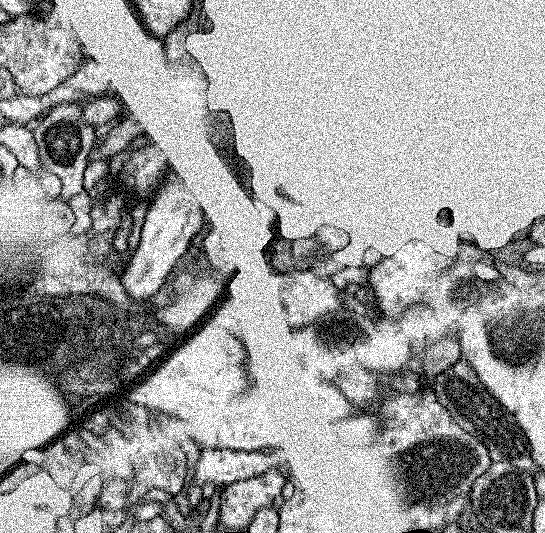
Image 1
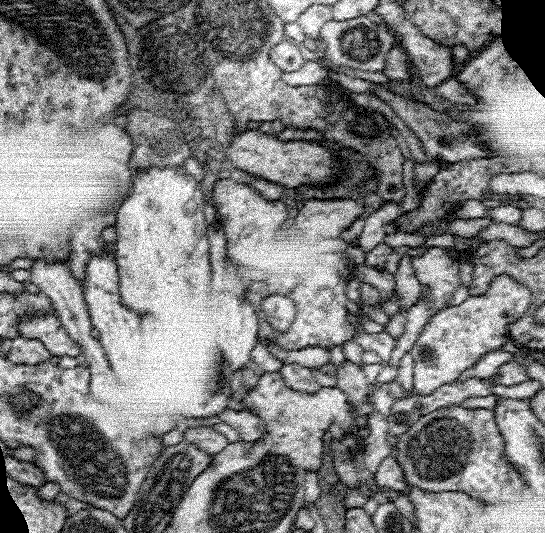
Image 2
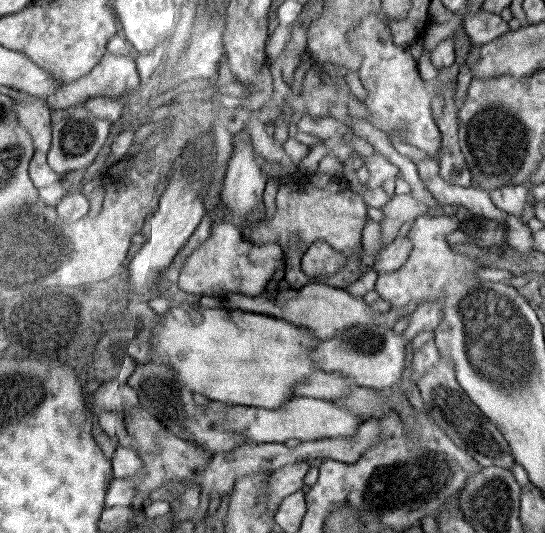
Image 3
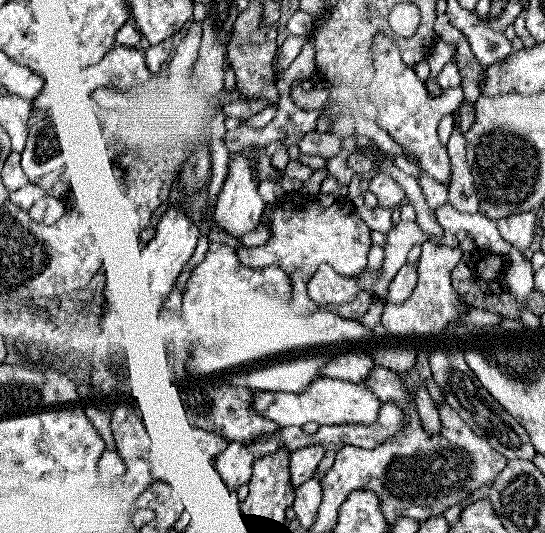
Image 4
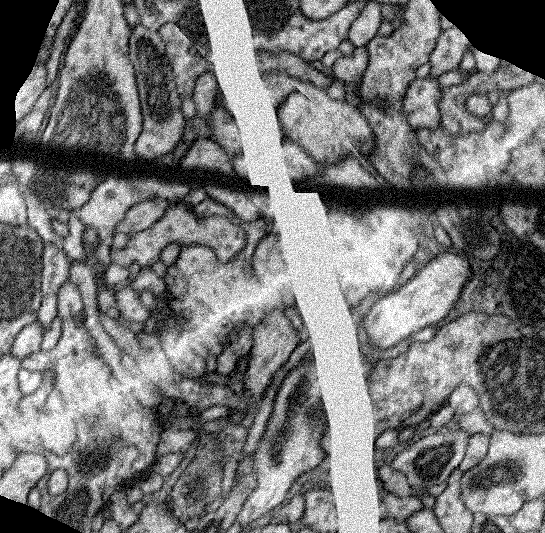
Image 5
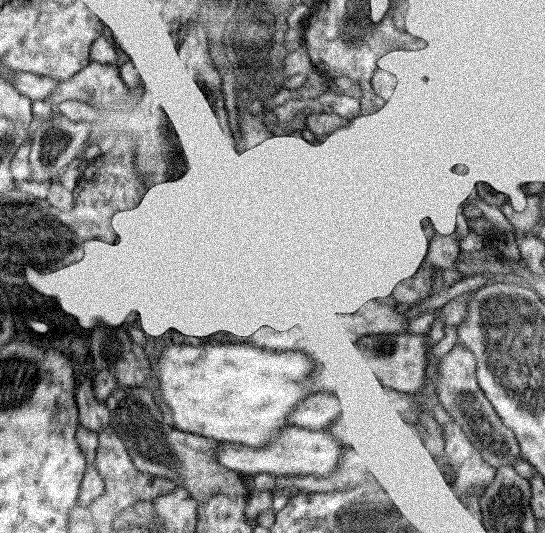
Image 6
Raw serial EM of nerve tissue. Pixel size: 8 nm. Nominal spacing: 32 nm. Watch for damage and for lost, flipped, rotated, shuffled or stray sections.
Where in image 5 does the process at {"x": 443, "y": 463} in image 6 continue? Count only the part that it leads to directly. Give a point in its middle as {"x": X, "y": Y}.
{"x": 263, "y": 15}

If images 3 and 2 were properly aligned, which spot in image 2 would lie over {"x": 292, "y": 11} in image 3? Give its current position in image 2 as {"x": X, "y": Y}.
{"x": 511, "y": 217}

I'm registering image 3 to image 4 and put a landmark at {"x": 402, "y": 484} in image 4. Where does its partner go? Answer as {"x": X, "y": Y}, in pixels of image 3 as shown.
{"x": 382, "y": 494}

